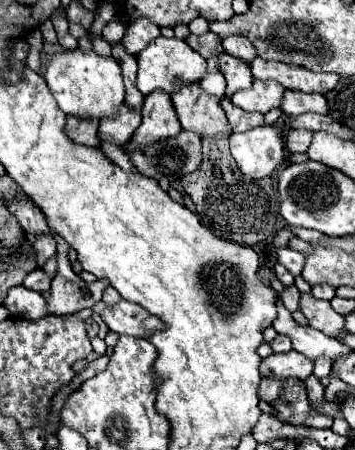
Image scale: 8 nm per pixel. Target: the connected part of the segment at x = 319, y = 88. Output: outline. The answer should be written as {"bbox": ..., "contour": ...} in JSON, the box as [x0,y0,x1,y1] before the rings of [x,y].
{"bbox":[251,55,339,93],"contour":[[[259,55],[251,63],[251,73],[255,79],[275,79],[285,89],[299,89],[305,93],[327,93],[331,91],[339,77],[335,73],[313,73],[301,65],[283,61],[265,61]]]}

